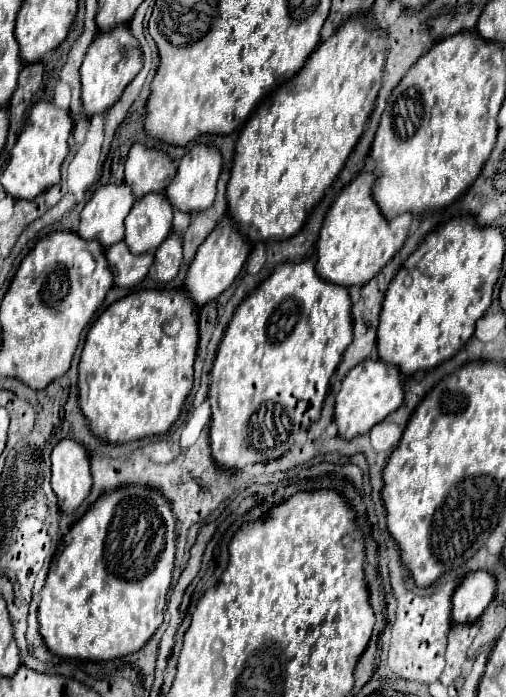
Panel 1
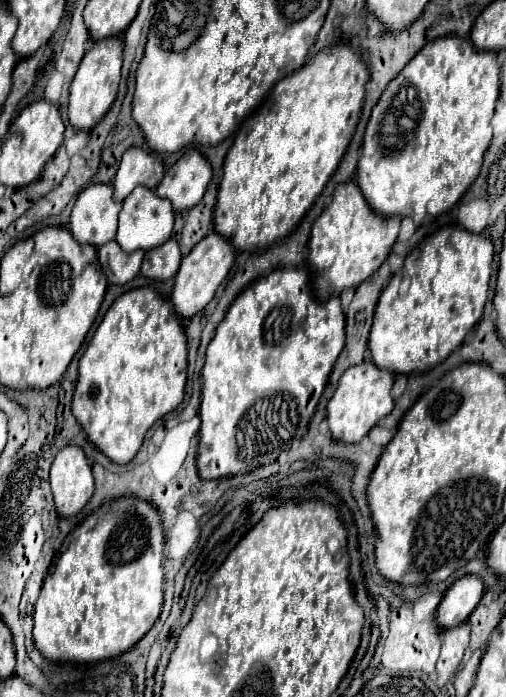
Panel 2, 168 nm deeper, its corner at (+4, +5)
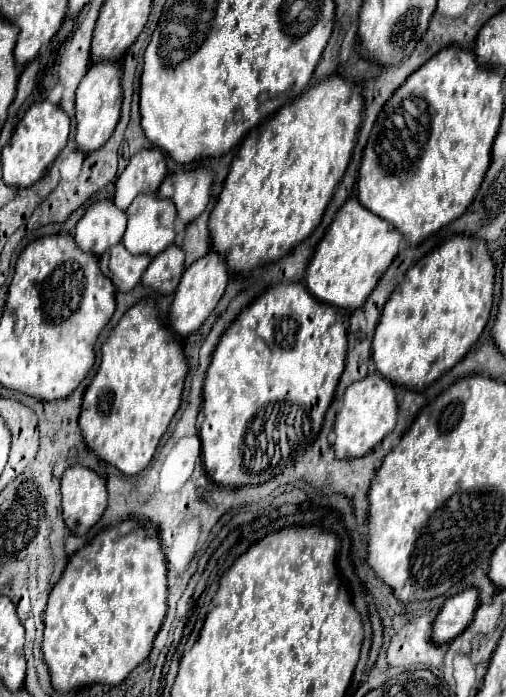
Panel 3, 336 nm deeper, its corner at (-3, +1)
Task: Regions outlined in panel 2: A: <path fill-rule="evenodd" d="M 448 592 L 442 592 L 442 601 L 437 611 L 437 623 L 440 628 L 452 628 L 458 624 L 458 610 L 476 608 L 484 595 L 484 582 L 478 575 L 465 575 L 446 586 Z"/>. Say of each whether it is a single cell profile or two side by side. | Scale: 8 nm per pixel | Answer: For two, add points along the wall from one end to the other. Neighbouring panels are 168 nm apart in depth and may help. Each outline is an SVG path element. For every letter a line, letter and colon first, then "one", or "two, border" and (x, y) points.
A: one

